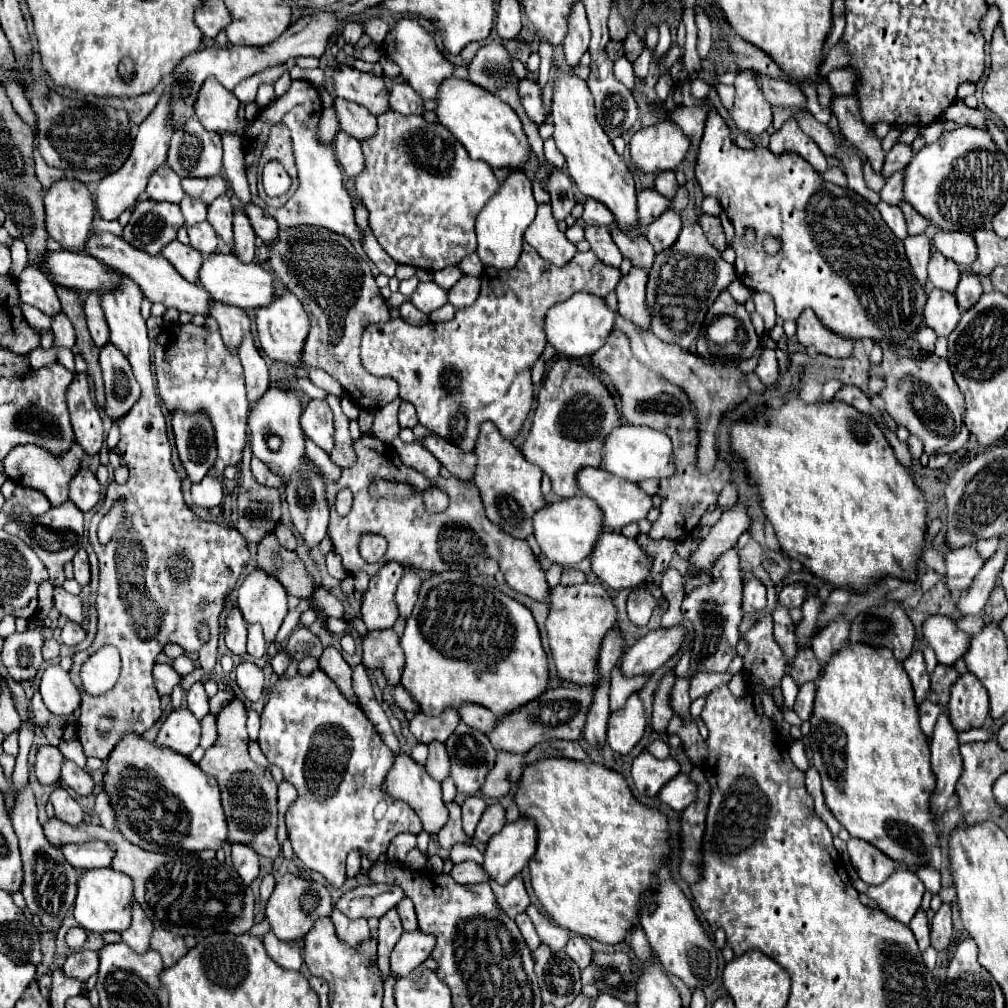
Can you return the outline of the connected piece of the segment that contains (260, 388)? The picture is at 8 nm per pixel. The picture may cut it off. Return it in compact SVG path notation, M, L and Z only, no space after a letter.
M251 334L243 336L243 342L239 346L239 358L241 358L241 364L245 368L247 398L253 404L267 390L269 372L267 372L267 364L261 358L261 354L259 354L259 350L257 350Z

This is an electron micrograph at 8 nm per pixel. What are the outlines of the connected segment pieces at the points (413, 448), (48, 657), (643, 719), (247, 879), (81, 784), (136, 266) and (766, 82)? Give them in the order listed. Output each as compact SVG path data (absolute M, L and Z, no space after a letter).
M395 438L395 440L391 442L391 446L395 448L395 452L397 452L399 458L403 460L403 464L407 464L409 468L413 468L413 470L425 474L425 476L431 478L431 480L439 476L441 464L437 462L437 458L435 458L431 452L427 452L427 450L423 448L423 444L421 444L419 440L407 444L407 442L403 442L401 438Z
M45 640L45 646L43 646L43 658L45 662L53 662L55 658L59 656L59 642L57 640Z
M637 691L627 698L621 710L609 716L607 744L619 754L627 754L641 740L645 726L647 726L647 716Z
M233 844L231 850L233 856L233 866L243 878L243 882L249 886L257 876L259 876L259 854L251 850L247 844Z
M65 760L63 764L63 776L61 776L61 782L67 784L71 790L75 790L79 796L89 796L93 794L93 778L81 770L75 762L71 760Z
M91 230L91 238L87 238L85 252L91 254L93 258L97 258L99 262L111 266L113 270L119 270L121 274L129 276L133 282L137 282L141 286L145 298L149 298L151 302L161 302L167 308L177 308L179 312L205 314L205 316L209 314L207 290L203 290L203 286L199 286L199 284L191 284L185 278L181 278L181 274L167 262L167 258L163 258L163 254L151 256L143 250L135 250L121 236L115 236L109 232L95 234L93 230Z
M751 70L755 74L755 78L759 78L759 86L765 94L765 98L771 102L771 104L779 104L779 106L807 106L807 98L805 94L789 84L789 82L783 82L783 78L775 78L775 76L769 76L765 72L759 72L759 70Z

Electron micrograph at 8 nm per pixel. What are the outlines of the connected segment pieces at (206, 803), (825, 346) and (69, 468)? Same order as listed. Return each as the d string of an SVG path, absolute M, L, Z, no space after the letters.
M127 734L105 760L105 768L105 792L117 814L117 828L135 846L161 854L173 850L219 850L225 846L227 820L217 780L209 780L187 756L157 748L137 734Z
M805 310L799 316L797 338L803 346L813 346L819 354L827 354L833 358L849 358L853 352L853 342L827 330L813 314L813 310Z
M27 444L27 446L13 448L3 462L5 462L5 470L7 470L9 478L15 484L43 492L49 498L51 506L59 506L63 502L67 502L67 486L71 482L71 474L75 474L75 470L79 470L81 460L83 460L83 448L79 444L75 444L63 458L55 458L47 450Z

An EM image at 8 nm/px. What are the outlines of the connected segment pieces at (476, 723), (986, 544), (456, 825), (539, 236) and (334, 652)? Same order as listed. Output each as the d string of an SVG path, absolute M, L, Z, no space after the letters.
M465 704L459 708L459 716L463 722L467 722L467 726L477 728L483 734L491 734L491 730L495 728L495 714L491 714L491 710L477 706L477 704Z
M989 538L989 540L979 540L977 542L977 550L979 550L979 554L987 560L987 558L991 558L995 552L997 552L997 548L999 548L999 542L1001 542L1001 538Z
M451 802L451 804L447 804L447 808L449 808L449 822L445 824L445 828L437 836L441 848L451 850L455 844L471 844L471 838L467 838L463 834L463 828L461 828L461 808L459 808L459 804Z
M549 204L537 208L537 218L525 232L525 242L531 244L543 260L555 266L565 266L577 252L575 244L571 244L559 230Z
M325 648L319 658L319 666L327 672L329 678L333 678L333 682L337 682L335 686L345 694L347 700L353 700L355 704L359 704L359 698L351 688L351 668L343 660L343 656L337 648Z

